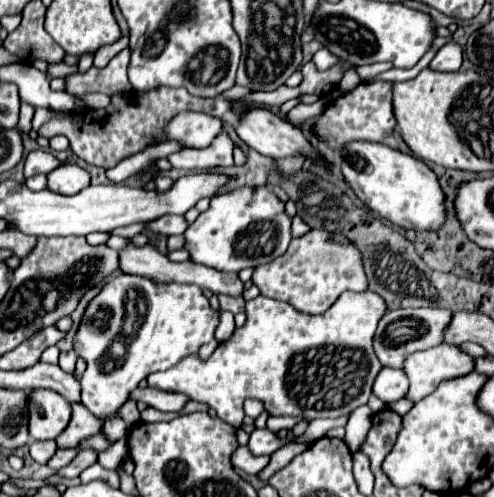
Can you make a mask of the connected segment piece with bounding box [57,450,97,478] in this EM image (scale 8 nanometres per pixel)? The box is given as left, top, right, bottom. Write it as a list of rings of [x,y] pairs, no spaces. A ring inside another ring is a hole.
[[[81,450],[81,452],[73,458],[73,462],[71,462],[69,466],[57,470],[57,474],[59,474],[61,478],[79,478],[79,474],[81,474],[87,466],[91,466],[91,464],[95,464],[95,462],[97,462],[97,452],[93,452],[93,450]]]

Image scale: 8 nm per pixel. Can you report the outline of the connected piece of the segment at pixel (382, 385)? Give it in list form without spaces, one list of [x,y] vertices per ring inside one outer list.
[[[383,368],[373,384],[373,394],[385,404],[397,402],[407,392],[407,376],[395,368]]]

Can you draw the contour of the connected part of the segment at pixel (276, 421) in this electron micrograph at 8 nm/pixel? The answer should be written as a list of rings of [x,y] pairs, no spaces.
[[[269,416],[267,420],[267,428],[277,432],[277,430],[287,429],[291,430],[299,420],[303,420],[303,416],[289,417],[289,416]]]

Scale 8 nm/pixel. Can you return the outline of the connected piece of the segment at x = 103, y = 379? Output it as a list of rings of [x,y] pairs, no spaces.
[[[121,274],[103,286],[87,306],[75,336],[75,352],[87,360],[87,370],[79,380],[81,402],[105,420],[101,430],[111,442],[129,432],[129,426],[117,418],[117,408],[127,402],[129,392],[147,374],[167,370],[181,358],[197,354],[213,338],[217,320],[219,312],[211,310],[209,300],[197,286],[153,284],[149,278],[131,274]]]

